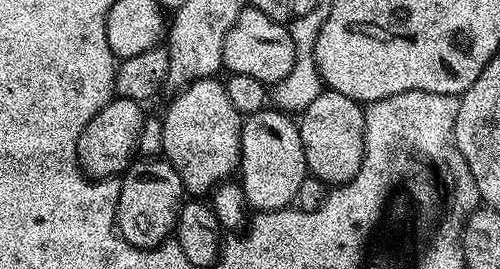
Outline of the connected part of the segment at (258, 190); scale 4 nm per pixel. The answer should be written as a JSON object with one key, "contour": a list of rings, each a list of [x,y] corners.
{"contour":[[[265,108],[257,114],[247,115],[240,127],[240,164],[238,167],[238,181],[244,187],[248,197],[249,207],[253,211],[283,210],[291,207],[298,196],[298,187],[304,178],[309,177],[306,164],[306,152],[302,148],[300,127],[283,110]]]}

